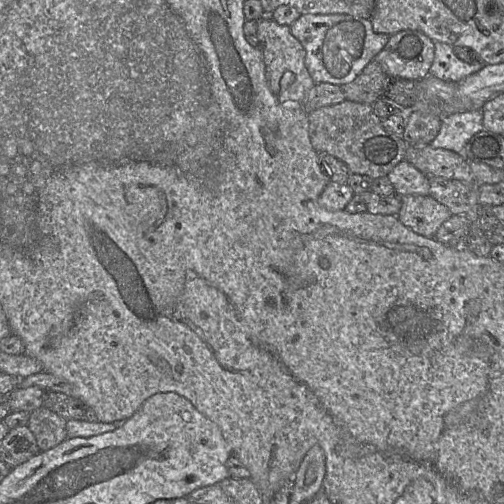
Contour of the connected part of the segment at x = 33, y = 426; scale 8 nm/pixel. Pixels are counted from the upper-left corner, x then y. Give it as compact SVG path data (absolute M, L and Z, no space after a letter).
M44 406L30 413L27 427L34 434L40 452L47 451L68 438L66 422Z

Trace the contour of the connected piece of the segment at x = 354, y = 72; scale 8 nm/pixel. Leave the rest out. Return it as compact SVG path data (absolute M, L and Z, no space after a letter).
M301 14L289 27L305 49L305 66L315 84L342 86L352 82L374 60L391 36L374 32L370 18L348 14Z

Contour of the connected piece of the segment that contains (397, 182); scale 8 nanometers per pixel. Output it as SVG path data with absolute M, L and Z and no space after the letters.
M406 159L400 161L387 175L398 196L428 196L430 183L428 176L423 174Z

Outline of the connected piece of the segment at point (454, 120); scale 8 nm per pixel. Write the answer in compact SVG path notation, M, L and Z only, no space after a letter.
M481 110L451 114L442 118L439 133L430 146L461 154L469 140L483 129Z

